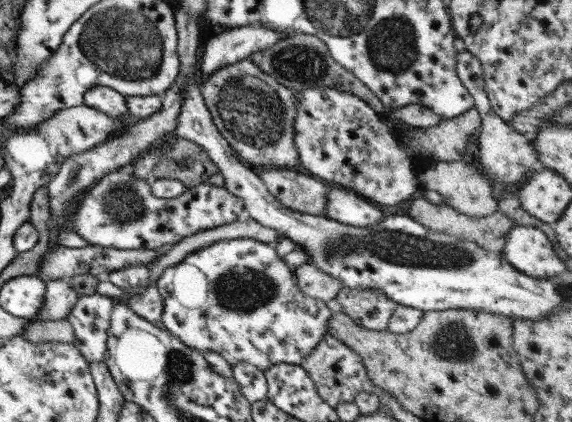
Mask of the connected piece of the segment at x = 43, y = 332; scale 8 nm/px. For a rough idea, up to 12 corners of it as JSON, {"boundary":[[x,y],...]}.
{"boundary":[[61,320],[32,321],[19,335],[33,343],[70,344],[72,326]]}

